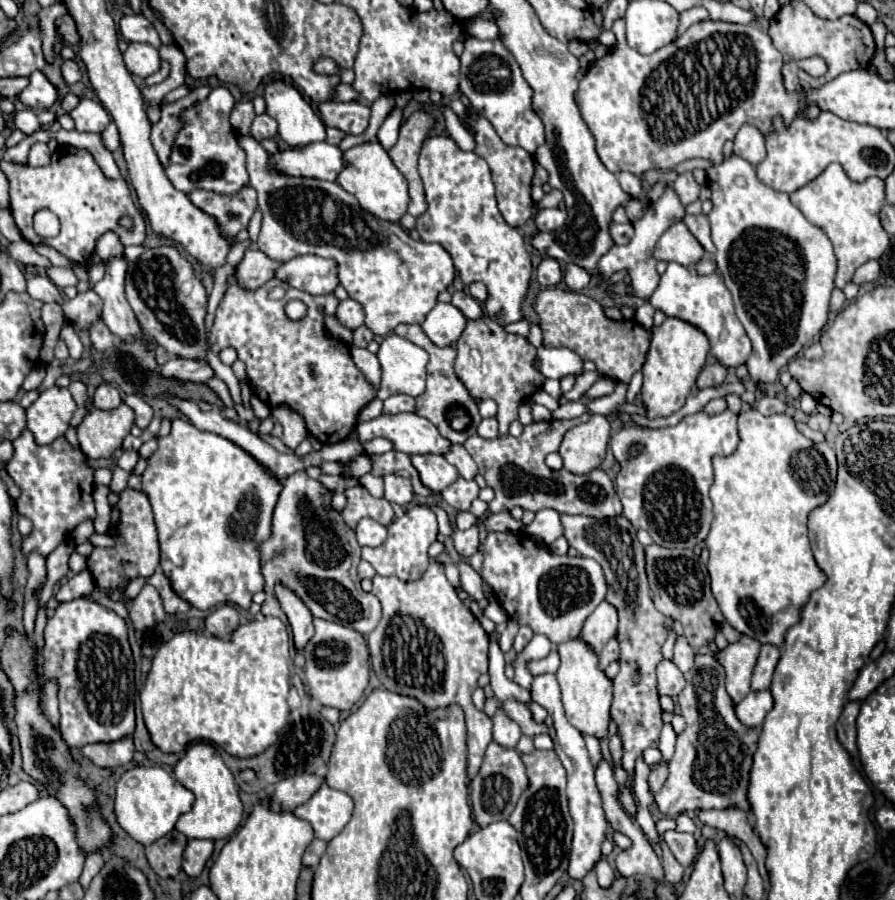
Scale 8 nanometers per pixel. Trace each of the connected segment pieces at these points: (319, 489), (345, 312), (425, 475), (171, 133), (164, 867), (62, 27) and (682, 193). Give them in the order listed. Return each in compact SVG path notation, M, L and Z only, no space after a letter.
M298 470L286 478L274 508L272 536L258 546L264 592L272 594L276 584L288 586L316 618L370 634L382 616L382 608L374 594L366 594L360 588L356 576L360 544L356 542L354 530L332 508L330 500L332 492L322 482L312 480L306 470Z
M348 298L348 300L342 300L340 306L338 306L338 312L336 312L336 318L340 324L348 326L348 328L358 328L364 324L364 308L360 306L360 302Z
M414 454L412 464L420 472L420 480L438 494L458 478L456 468L440 454Z
M204 84L204 86L198 86L194 88L188 96L176 100L176 102L170 102L170 104L164 104L162 106L162 118L160 122L152 124L152 146L160 158L160 162L166 166L168 164L168 156L170 156L170 148L172 148L172 142L176 138L176 132L180 128L180 118L178 114L188 108L190 104L198 102L198 100L204 100L208 94L210 94L210 86Z
M178 830L162 836L146 848L146 858L160 878L174 878L182 868L182 852L188 838Z
M68 14L56 20L56 32L58 32L58 36L62 36L62 40L64 40L66 44L70 44L70 46L76 44L76 46L78 46L80 36L78 36L78 30L76 30L74 20L72 20Z
M682 172L682 174L678 174L678 178L674 180L672 188L676 190L676 194L680 196L680 200L682 200L684 206L688 206L690 202L698 200L700 186L698 186L698 182L694 180L694 174L692 174L692 172Z

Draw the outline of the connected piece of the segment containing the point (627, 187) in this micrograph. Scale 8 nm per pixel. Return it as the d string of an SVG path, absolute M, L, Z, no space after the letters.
M620 172L620 174L618 174L618 182L620 182L622 190L624 190L626 194L630 194L630 196L638 196L638 194L642 192L640 180L638 180L634 174L630 174L630 172Z

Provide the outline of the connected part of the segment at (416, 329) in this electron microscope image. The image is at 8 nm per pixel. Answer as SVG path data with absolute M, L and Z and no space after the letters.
M400 324L400 326L394 328L394 332L398 336L402 336L402 338L408 338L416 346L422 346L430 354L426 392L416 398L416 414L428 418L438 428L438 432L444 438L448 438L452 444L464 444L466 438L470 438L472 434L476 434L476 428L478 428L482 416L478 412L478 402L468 394L466 386L460 382L460 378L454 372L456 350L452 346L446 346L446 348L434 346L426 338L426 334L422 332L422 328L418 324Z

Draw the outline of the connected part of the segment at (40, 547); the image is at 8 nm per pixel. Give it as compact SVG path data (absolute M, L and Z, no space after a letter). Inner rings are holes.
M26 428L12 442L12 446L14 454L6 462L6 472L22 492L16 500L18 514L32 522L32 532L24 536L20 544L22 554L30 556L30 552L38 552L46 558L54 548L60 546L60 538L70 536L80 522L96 520L96 504L92 496L96 488L94 468L88 464L86 454L72 446L64 436L48 446L40 446Z

